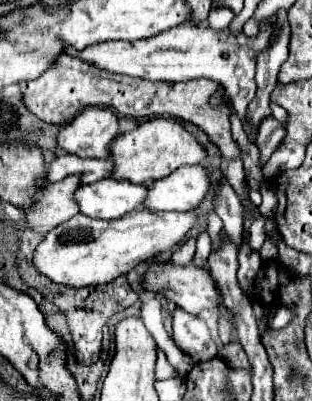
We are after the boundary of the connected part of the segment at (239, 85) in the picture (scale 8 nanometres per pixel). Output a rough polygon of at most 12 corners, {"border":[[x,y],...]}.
{"border":[[185,21],[69,55],[149,81],[211,79],[239,119],[257,93],[255,39]]}

